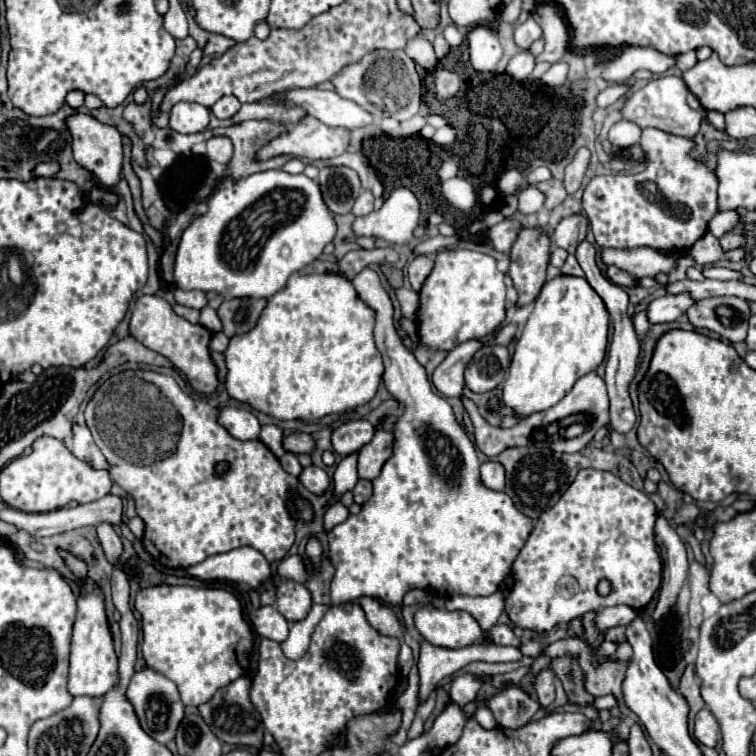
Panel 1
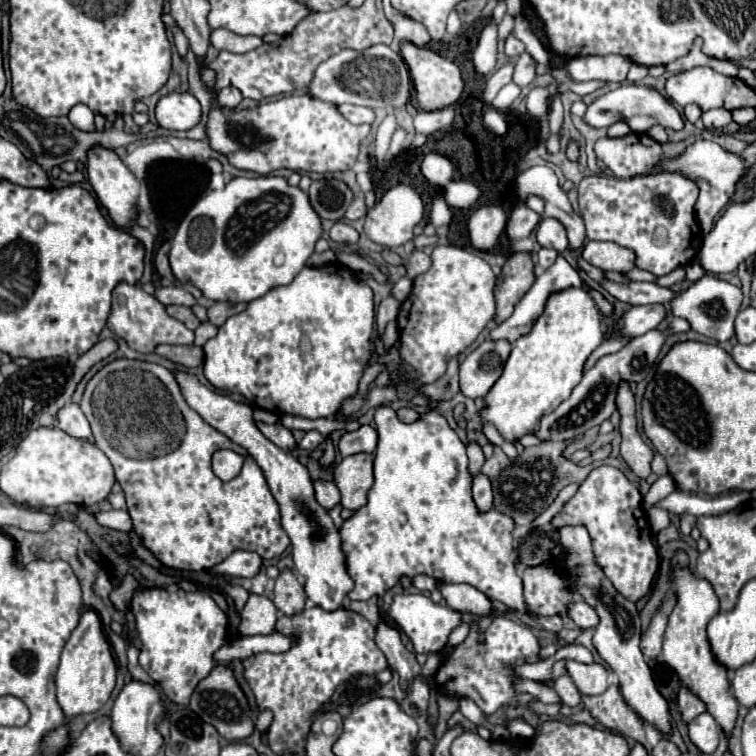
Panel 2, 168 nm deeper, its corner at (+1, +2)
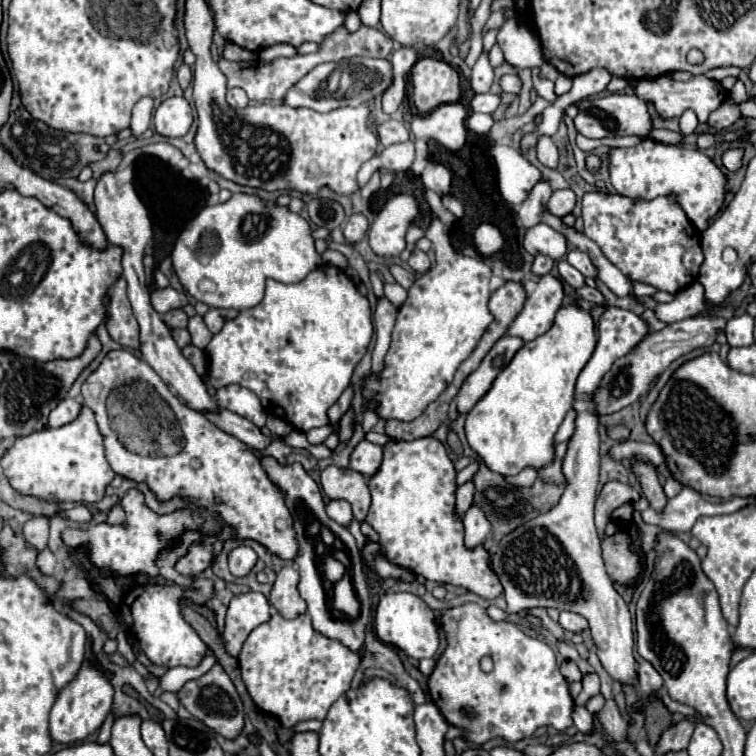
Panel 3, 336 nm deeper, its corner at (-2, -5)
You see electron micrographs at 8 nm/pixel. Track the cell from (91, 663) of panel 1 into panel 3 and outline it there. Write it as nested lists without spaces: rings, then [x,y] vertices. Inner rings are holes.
[[[85,661],[83,667],[79,669],[77,677],[59,693],[53,709],[51,709],[51,717],[49,717],[49,733],[51,739],[55,743],[63,743],[63,745],[71,745],[75,741],[83,741],[87,739],[91,733],[95,733],[113,703],[113,687],[109,683],[107,677],[103,677],[93,665],[91,661]]]

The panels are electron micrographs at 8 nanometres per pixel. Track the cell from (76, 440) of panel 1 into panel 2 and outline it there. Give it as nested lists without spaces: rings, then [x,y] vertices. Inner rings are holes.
[[[66,404],[60,414],[58,414],[58,428],[64,430],[66,434],[78,438],[78,440],[90,440],[92,442],[92,430],[90,424],[86,420],[86,416],[82,414],[80,406],[76,404]]]

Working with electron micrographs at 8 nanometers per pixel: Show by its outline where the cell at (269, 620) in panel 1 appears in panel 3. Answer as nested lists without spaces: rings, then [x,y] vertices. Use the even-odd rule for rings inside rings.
[[[257,591],[239,593],[231,599],[227,607],[225,631],[223,631],[225,651],[231,657],[237,657],[249,633],[271,617],[269,611],[271,607],[269,607],[267,597]]]

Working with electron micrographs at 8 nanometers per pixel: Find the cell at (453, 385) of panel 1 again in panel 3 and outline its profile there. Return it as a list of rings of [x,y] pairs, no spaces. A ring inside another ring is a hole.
[[[543,275],[507,333],[521,337],[523,341],[537,339],[539,335],[551,329],[555,313],[561,307],[561,301],[563,301],[561,281],[553,275]]]

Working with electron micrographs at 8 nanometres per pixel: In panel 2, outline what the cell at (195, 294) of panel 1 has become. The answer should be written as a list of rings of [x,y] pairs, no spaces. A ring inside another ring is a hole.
[[[158,288],[156,290],[156,298],[162,302],[162,304],[180,304],[180,306],[196,306],[196,298],[192,294],[188,294],[186,290],[182,288]]]

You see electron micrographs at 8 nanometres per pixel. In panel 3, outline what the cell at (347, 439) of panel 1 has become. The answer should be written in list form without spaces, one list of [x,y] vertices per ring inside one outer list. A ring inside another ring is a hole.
[[[361,441],[353,453],[351,453],[351,469],[361,473],[365,479],[371,479],[377,469],[381,467],[381,461],[383,461],[383,447],[379,445],[373,445],[369,441]]]

